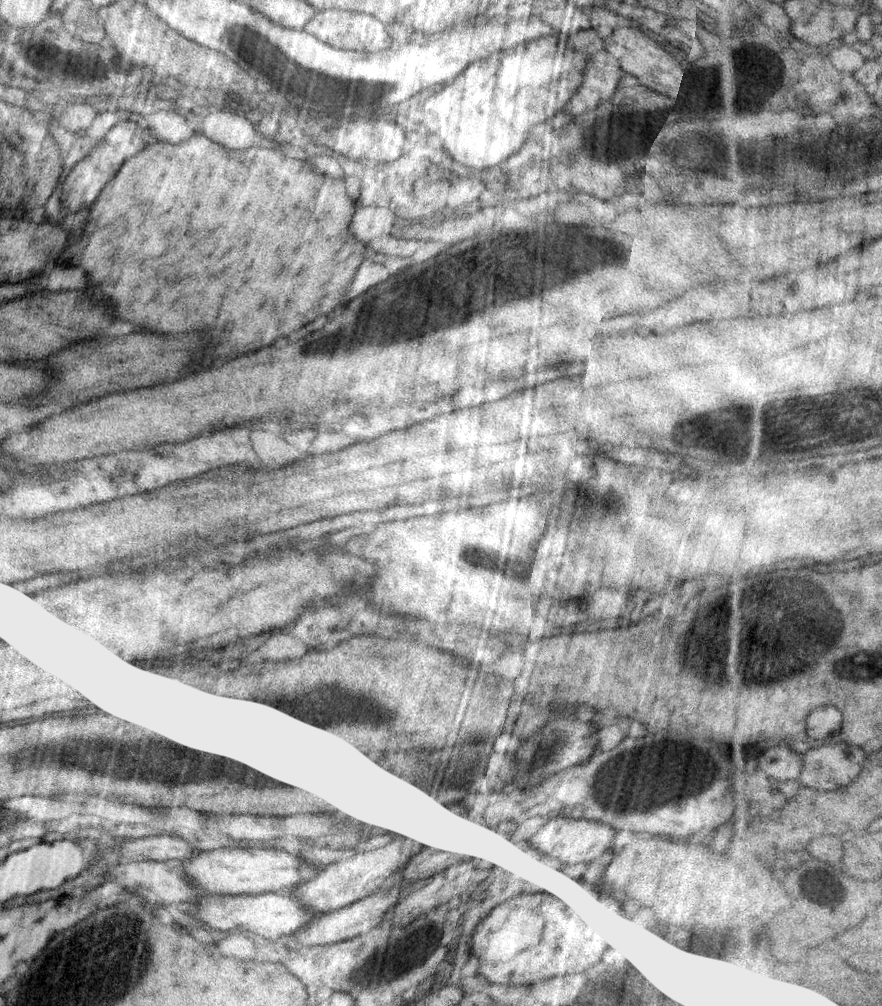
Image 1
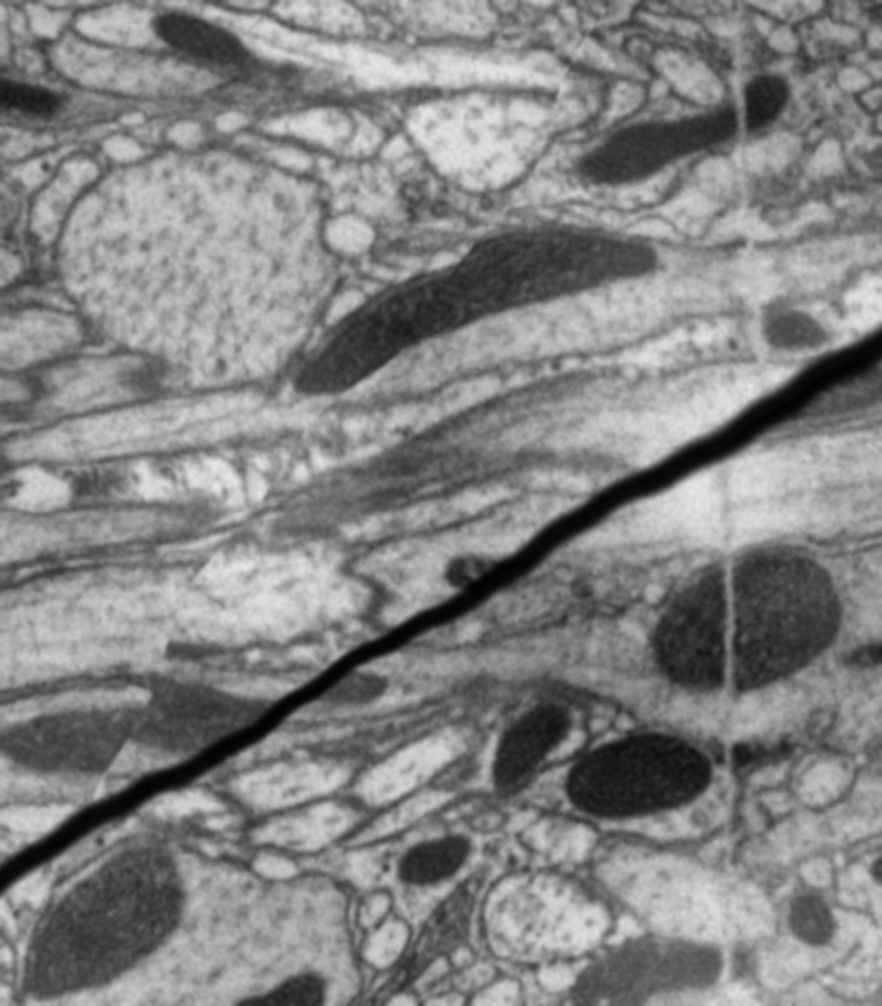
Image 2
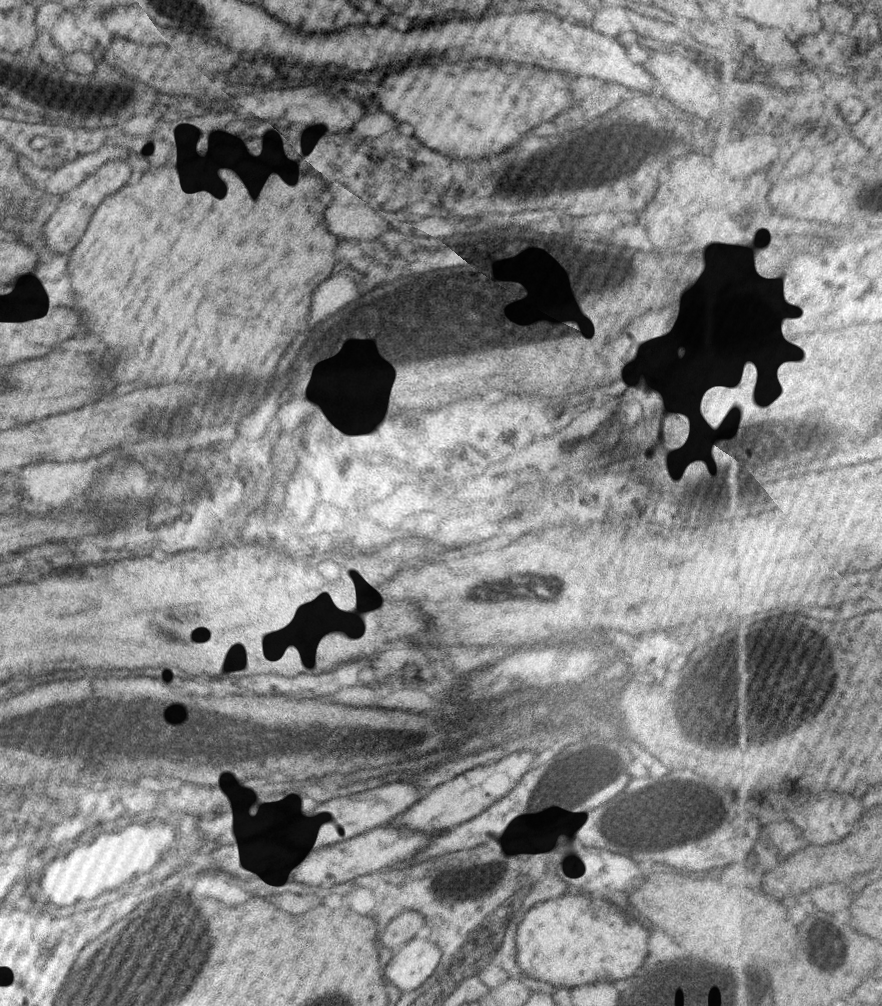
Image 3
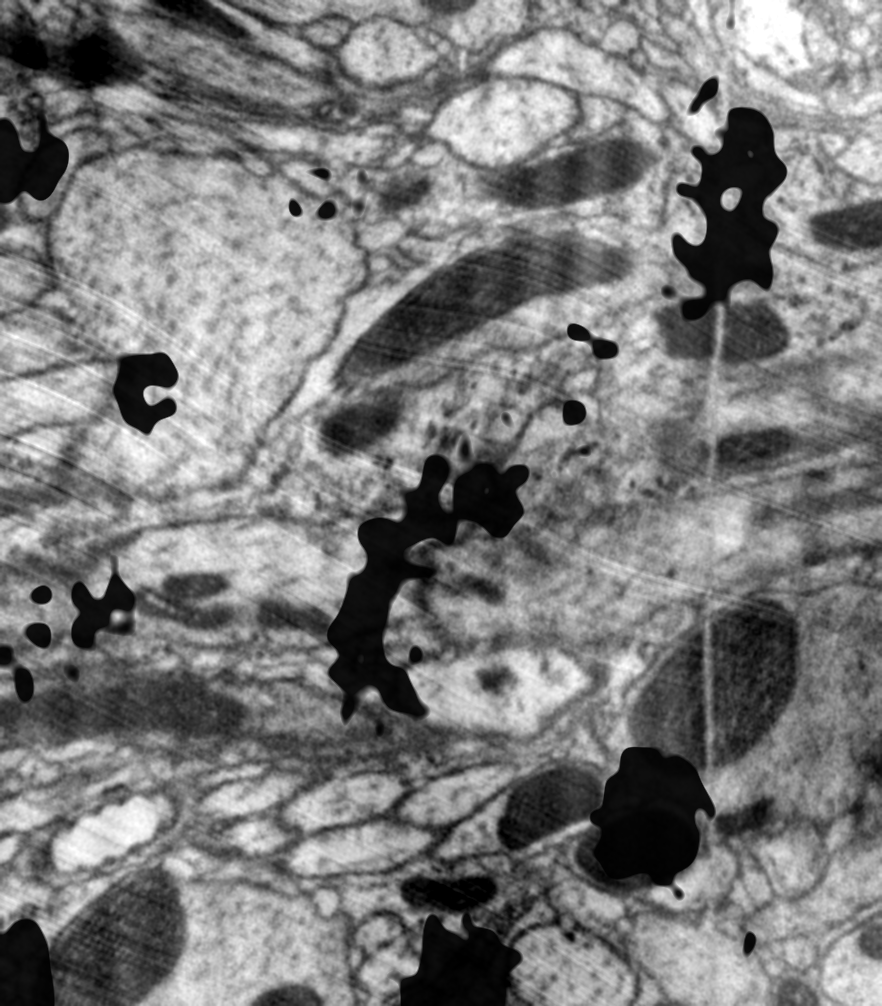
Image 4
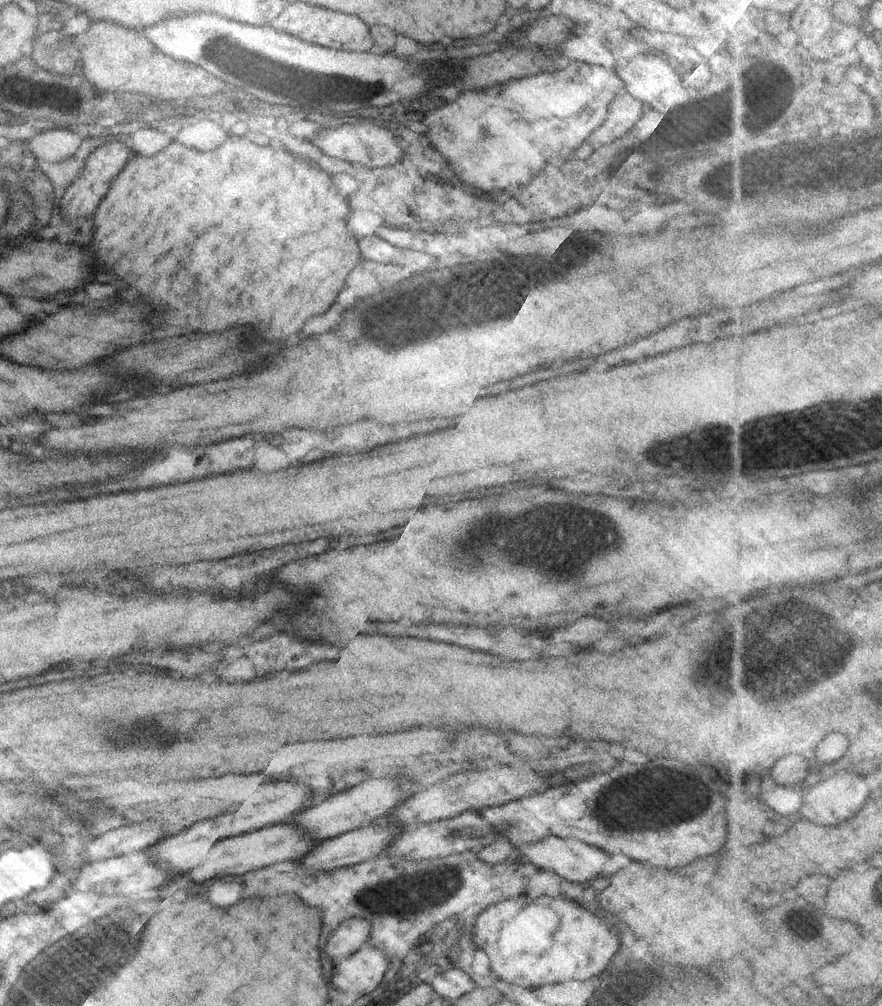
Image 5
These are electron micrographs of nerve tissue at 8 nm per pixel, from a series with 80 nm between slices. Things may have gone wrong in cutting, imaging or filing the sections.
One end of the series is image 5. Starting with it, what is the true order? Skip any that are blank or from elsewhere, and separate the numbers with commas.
5, 1, 2, 3, 4

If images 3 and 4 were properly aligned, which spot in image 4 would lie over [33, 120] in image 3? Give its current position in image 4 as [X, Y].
[8, 79]

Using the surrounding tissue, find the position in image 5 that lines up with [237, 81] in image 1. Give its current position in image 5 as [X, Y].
[207, 87]

